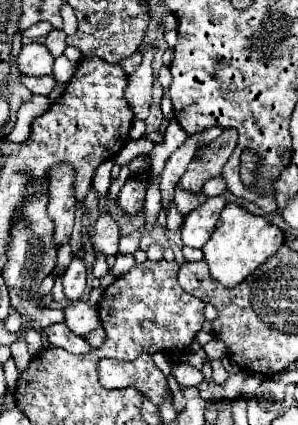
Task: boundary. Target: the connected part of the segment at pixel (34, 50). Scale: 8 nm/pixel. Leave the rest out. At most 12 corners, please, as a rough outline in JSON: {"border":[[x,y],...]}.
{"border":[[40,42],[22,46],[18,70],[50,76],[54,56]]}

